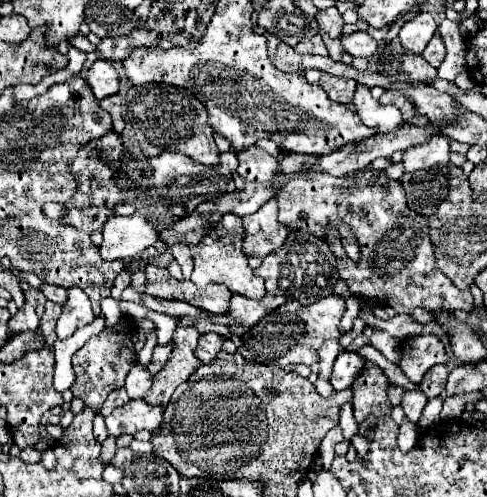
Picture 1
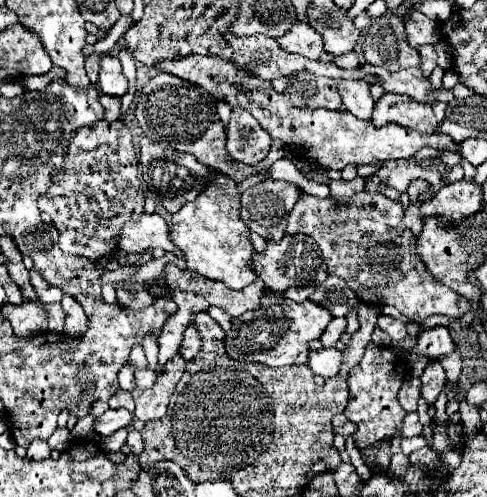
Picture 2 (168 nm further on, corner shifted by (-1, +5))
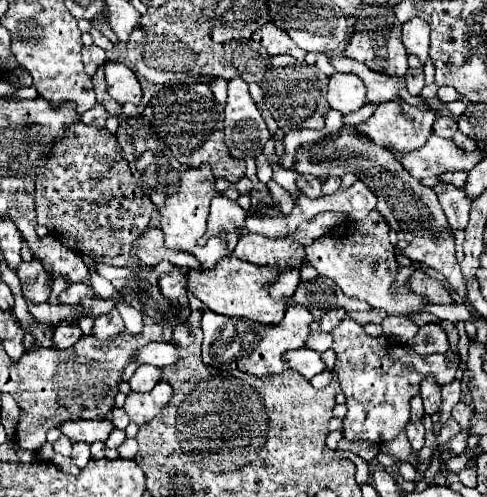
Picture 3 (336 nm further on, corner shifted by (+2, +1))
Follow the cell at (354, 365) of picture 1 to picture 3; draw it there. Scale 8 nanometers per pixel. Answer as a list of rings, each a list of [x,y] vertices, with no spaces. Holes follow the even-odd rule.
[[[297,348],[297,350],[289,350],[283,354],[283,360],[287,362],[287,366],[299,374],[303,374],[307,380],[311,380],[315,374],[325,370],[325,364],[319,356],[319,352],[307,350],[307,348]]]

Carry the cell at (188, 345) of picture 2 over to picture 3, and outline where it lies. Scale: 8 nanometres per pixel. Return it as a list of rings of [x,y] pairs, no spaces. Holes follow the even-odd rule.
[[[151,342],[133,354],[133,360],[137,364],[149,364],[157,368],[175,364],[177,358],[179,358],[179,350],[171,342]]]

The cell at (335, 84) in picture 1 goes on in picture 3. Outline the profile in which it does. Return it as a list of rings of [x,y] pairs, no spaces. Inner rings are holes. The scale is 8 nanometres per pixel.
[[[271,56],[271,62],[267,66],[265,78],[259,84],[263,90],[265,106],[279,124],[283,132],[291,130],[321,130],[325,126],[325,116],[329,112],[329,104],[325,100],[325,86],[327,76],[321,74],[315,66],[299,64],[293,56]]]

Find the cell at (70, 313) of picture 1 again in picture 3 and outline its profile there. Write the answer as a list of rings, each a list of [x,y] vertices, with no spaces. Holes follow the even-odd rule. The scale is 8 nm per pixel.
[[[61,324],[61,326],[57,326],[55,332],[53,332],[53,348],[55,348],[55,350],[71,348],[79,338],[81,338],[81,328],[79,328],[79,326]]]

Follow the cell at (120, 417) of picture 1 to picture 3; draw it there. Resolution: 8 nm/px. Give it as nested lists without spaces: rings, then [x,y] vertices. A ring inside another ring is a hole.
[[[67,420],[57,426],[61,434],[65,434],[73,444],[87,442],[93,444],[97,440],[105,442],[109,432],[115,428],[109,420]]]

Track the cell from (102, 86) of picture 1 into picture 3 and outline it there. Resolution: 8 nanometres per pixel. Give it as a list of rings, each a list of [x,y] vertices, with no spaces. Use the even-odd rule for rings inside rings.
[[[107,62],[105,64],[105,78],[109,86],[109,96],[113,96],[119,104],[141,102],[141,86],[133,70],[121,62]]]

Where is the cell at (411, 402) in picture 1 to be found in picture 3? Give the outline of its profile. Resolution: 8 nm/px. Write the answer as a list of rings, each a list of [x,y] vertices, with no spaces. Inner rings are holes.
[[[409,422],[409,424],[405,426],[405,432],[407,432],[407,438],[409,438],[411,448],[413,448],[409,460],[411,460],[411,464],[413,464],[415,468],[419,468],[419,464],[417,464],[417,454],[419,454],[419,450],[421,450],[423,444],[425,444],[425,428],[423,428],[421,422]]]

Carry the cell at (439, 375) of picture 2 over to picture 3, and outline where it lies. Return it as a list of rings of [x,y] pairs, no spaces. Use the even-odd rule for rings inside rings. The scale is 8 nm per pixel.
[[[425,378],[425,384],[421,384],[421,398],[425,404],[425,414],[433,416],[441,412],[441,388],[431,378]]]

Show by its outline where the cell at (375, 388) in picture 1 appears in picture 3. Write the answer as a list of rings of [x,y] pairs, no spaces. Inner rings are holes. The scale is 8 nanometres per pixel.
[[[345,316],[331,334],[335,338],[333,350],[337,354],[335,372],[347,398],[347,416],[343,420],[343,436],[347,440],[383,444],[397,438],[409,422],[409,400],[419,394],[421,382],[427,376],[433,376],[439,386],[445,386],[455,380],[455,372],[461,362],[459,354],[453,350],[433,356],[419,356],[415,350],[403,348],[405,344],[387,336],[373,338],[365,334],[363,326],[353,322],[349,316]]]

